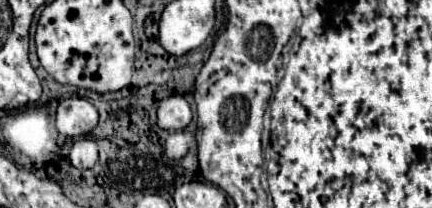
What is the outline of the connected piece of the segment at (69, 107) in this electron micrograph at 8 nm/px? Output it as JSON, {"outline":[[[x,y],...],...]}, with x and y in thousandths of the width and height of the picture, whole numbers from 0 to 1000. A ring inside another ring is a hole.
{"outline":[[[164,462],[146,476],[132,514],[127,601],[141,649],[178,659],[201,649],[229,582],[225,524],[199,471]]]}

